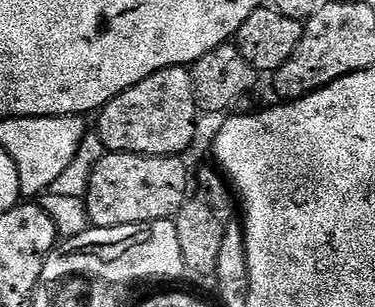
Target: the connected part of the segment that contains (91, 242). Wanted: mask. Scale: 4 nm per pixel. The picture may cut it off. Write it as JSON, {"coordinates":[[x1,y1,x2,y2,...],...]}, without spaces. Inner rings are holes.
{"coordinates":[[158,220,130,228,89,227,77,237,64,239,48,254,39,280,48,280,55,272,91,272,91,276,103,276,103,280,135,280,135,276,143,276,148,282,175,280,181,273,181,246,177,246,175,221]]}

